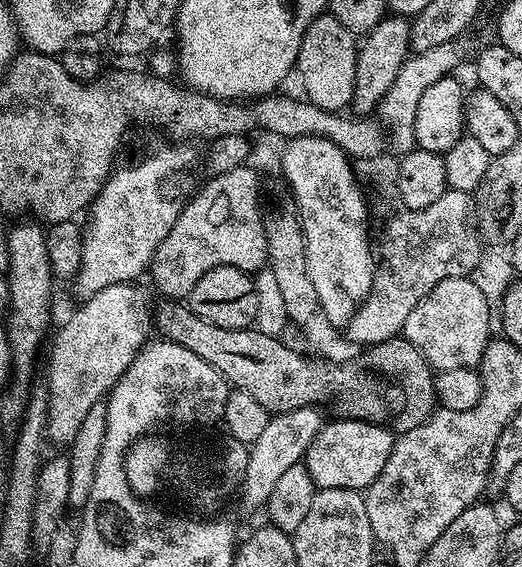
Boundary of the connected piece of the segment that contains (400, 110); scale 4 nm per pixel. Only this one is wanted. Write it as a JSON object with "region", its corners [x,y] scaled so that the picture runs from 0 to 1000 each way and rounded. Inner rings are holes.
{"region":[[[879,67],[866,74],[849,74],[843,81],[826,81],[822,88],[805,88],[780,99],[766,116],[766,131],[751,145],[743,166],[722,187],[720,198],[743,220],[743,261],[751,270],[776,272],[797,259],[793,250],[793,224],[797,222],[797,194],[805,189],[805,173],[828,145],[843,145],[843,138],[875,129],[875,120],[898,108],[910,97],[912,83],[895,67]],[[900,99],[900,101],[898,101]],[[747,217],[747,219],[745,219]]]}

